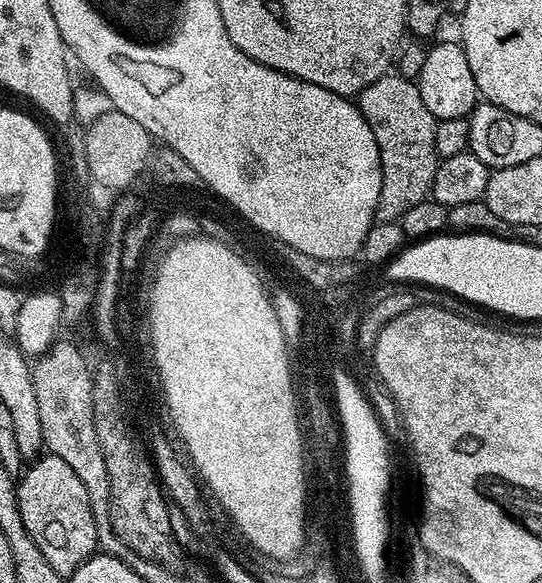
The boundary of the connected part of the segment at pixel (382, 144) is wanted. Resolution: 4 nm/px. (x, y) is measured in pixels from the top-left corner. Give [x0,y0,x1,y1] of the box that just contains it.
[356,75,439,222]

